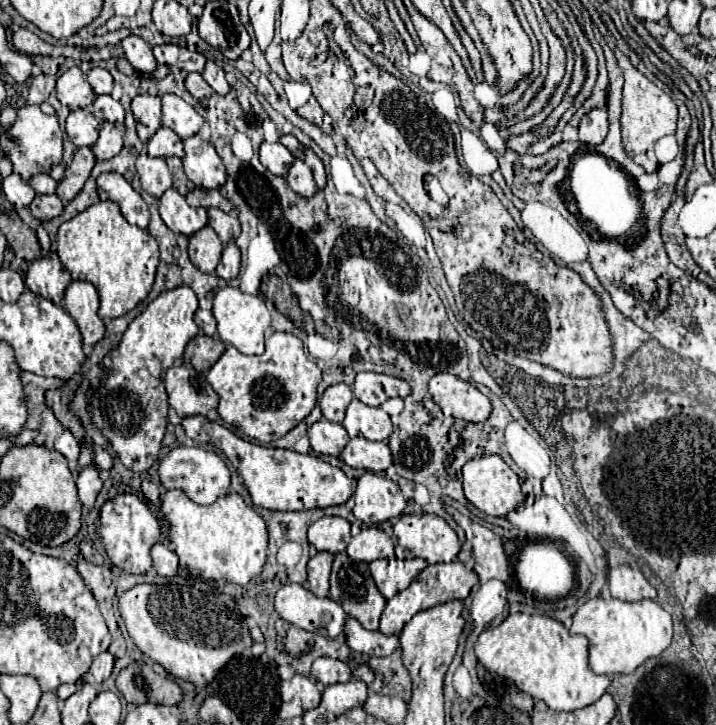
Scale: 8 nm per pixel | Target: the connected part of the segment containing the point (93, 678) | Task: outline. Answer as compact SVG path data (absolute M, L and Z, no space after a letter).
M110 651L100 653L100 655L94 659L94 663L90 665L90 669L86 671L82 683L90 683L90 685L96 685L96 687L98 687L104 679L110 677L112 665L114 665L114 655L112 655Z

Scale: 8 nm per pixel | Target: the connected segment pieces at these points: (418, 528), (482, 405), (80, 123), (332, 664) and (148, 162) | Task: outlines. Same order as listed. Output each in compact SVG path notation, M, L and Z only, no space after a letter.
M428 513L402 515L394 525L392 537L394 537L394 543L396 543L395 552L399 559L422 557L428 563L450 563L460 553L456 531L438 515L428 515Z
M436 373L428 383L428 391L443 414L454 419L482 423L492 411L486 395L482 395L472 383L462 381L452 373Z
M76 109L66 119L66 133L76 147L92 147L98 139L100 123L88 109Z
M318 657L312 665L312 677L322 685L346 683L352 679L352 671L346 663L332 657Z
M142 153L136 161L136 171L140 177L140 185L146 193L152 197L162 197L162 193L172 187L172 173L166 167L164 159L150 157L148 153Z

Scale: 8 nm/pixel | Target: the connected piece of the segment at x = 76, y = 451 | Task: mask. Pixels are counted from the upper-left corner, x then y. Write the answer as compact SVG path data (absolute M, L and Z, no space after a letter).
M64 431L56 441L56 449L66 457L68 462L77 461L80 455L80 441L70 431Z

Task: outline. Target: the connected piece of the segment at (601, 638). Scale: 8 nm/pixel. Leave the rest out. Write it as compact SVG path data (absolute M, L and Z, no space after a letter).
M604 587L599 597L586 601L574 615L570 633L588 637L590 641L590 669L600 675L632 673L646 659L658 657L672 643L672 619L652 599L638 603L620 601L611 596Z

